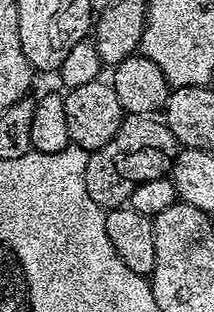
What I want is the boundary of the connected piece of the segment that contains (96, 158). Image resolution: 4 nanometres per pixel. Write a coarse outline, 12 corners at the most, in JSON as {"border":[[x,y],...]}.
{"border":[[129,114],[89,153],[86,192],[104,211],[171,175],[167,122]]}

